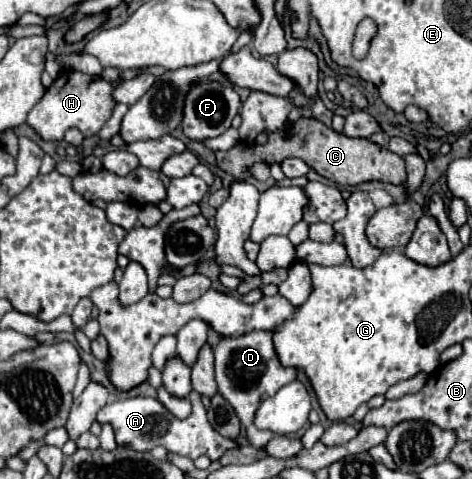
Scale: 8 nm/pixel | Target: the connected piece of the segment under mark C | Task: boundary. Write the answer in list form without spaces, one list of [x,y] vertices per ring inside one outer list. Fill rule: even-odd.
[[[302,117],[294,125],[290,123],[288,127],[274,131],[272,135],[268,135],[268,141],[264,145],[242,141],[228,151],[216,151],[218,167],[236,179],[248,179],[250,167],[258,161],[272,165],[272,163],[282,163],[288,157],[302,159],[318,175],[338,185],[360,185],[366,181],[384,181],[384,183],[394,183],[394,185],[406,183],[406,167],[400,155],[390,153],[388,149],[368,139],[352,139],[352,137],[346,137],[344,133],[336,133],[314,117],[310,119]]]

